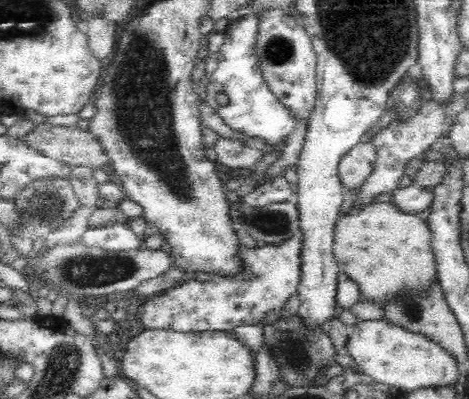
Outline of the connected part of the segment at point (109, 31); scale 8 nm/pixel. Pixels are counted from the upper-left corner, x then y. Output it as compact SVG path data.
M91 18L86 25L85 35L89 52L99 61L109 58L115 50L118 36L112 22Z

